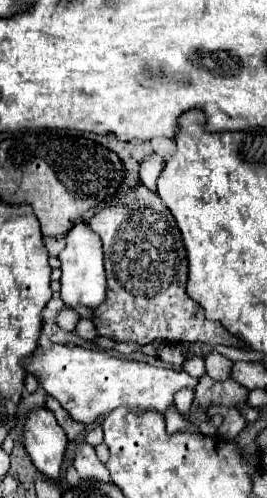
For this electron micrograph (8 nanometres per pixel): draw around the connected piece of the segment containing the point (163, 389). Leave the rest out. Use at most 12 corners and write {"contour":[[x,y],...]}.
{"contour":[[73,344],[25,360],[73,420],[165,414],[185,370]]}

